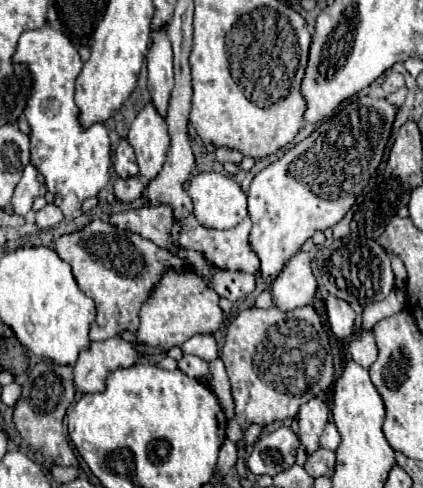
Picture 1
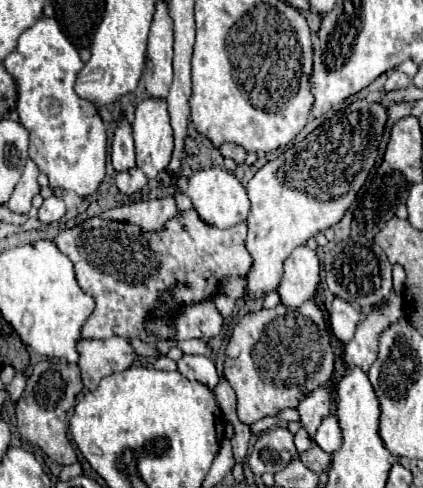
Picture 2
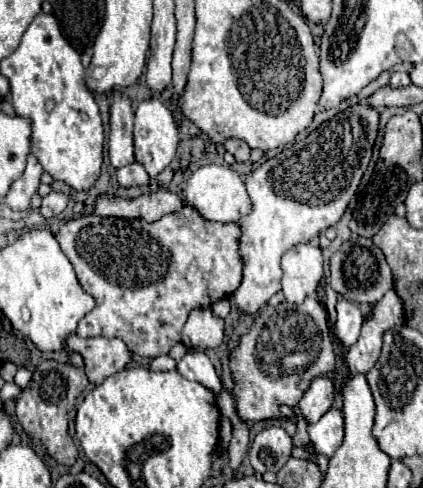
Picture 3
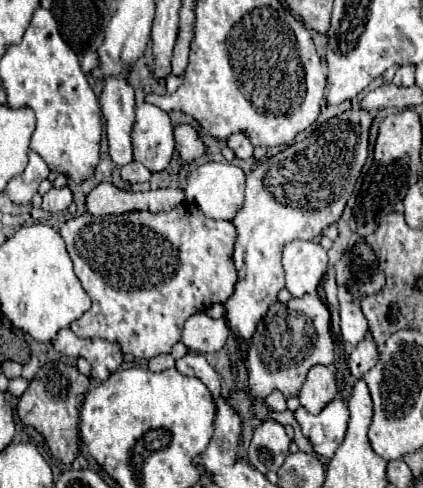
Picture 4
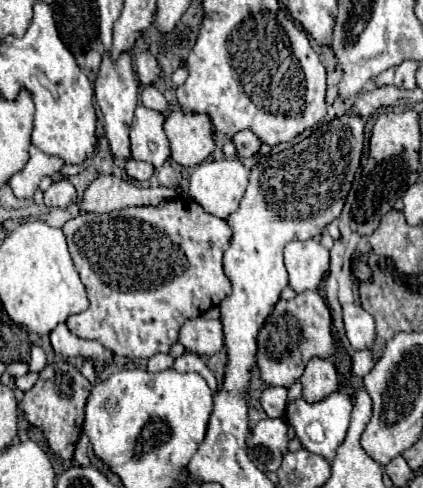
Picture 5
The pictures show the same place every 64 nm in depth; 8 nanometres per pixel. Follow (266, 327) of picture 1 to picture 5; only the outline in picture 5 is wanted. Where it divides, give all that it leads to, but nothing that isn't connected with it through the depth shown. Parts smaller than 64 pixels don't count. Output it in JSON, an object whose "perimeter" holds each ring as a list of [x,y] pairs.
{"perimeter":[[[304,292],[292,300],[278,300],[256,338],[256,370],[266,386],[290,388],[302,378],[312,358],[330,358],[334,352],[332,318],[324,298],[318,292]]]}

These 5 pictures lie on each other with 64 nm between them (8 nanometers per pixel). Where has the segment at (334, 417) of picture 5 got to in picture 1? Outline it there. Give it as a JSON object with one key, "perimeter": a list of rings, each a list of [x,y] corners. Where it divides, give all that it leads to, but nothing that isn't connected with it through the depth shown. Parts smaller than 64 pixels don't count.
{"perimeter":[[[332,422],[326,424],[320,442],[322,442],[322,448],[326,448],[326,450],[336,450],[340,446],[340,434],[336,432],[336,426]]]}

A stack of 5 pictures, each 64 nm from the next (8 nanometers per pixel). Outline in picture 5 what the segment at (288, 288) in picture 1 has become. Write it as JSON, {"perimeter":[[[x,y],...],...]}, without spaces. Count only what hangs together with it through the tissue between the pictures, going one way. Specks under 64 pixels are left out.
{"perimeter":[[[292,240],[284,248],[284,264],[288,270],[290,288],[296,294],[316,290],[322,276],[328,272],[328,250],[318,240]]]}

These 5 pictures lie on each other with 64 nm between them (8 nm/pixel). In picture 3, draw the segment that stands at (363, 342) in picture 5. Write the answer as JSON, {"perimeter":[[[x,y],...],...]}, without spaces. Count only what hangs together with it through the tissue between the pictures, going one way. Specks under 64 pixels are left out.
{"perimeter":[[[338,300],[336,312],[338,312],[338,318],[334,324],[336,336],[342,340],[344,346],[352,346],[360,336],[360,328],[364,322],[362,312],[360,312],[358,304],[348,302],[348,300]]]}

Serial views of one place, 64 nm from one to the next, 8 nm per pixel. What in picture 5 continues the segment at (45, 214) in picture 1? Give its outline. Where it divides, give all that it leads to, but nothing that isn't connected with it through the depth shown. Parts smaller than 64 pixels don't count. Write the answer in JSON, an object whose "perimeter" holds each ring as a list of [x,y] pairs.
{"perimeter":[[[66,178],[44,192],[44,206],[48,208],[68,208],[72,202],[76,202],[76,190]]]}

